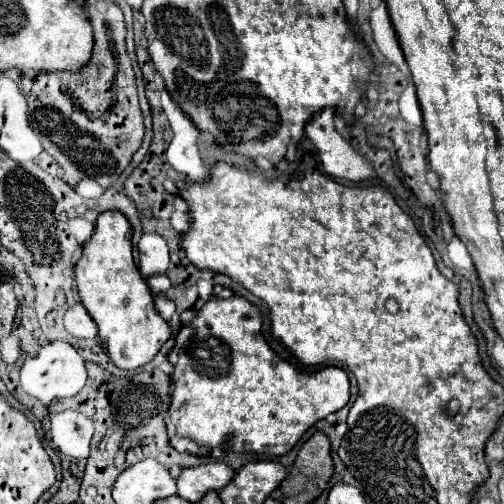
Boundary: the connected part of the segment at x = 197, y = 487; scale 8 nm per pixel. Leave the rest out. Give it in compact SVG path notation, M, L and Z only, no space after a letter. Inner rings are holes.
M210 462L194 468L184 468L176 478L178 496L188 502L200 502L208 490L220 490L230 482L234 470L226 462Z

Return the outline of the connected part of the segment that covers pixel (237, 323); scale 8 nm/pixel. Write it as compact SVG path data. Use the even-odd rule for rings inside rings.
M210 298L196 314L196 318L192 320L192 328L194 328L194 336L186 342L186 346L182 348L182 358L178 360L178 364L174 366L174 376L172 376L172 382L174 382L174 392L172 392L172 404L170 404L170 420L176 428L176 434L178 436L184 436L184 438L190 438L194 440L196 444L200 446L222 446L222 448L232 448L236 452L256 452L256 454L272 454L272 456L282 456L286 454L300 438L302 434L314 426L318 420L326 418L328 414L332 412L338 412L342 406L348 404L350 400L350 380L348 380L348 374L338 368L338 366L324 366L316 372L302 372L300 368L292 366L290 362L286 360L280 360L278 354L266 344L266 340L262 338L260 334L260 328L262 328L262 316L260 316L260 310L256 306L252 306L246 298Z

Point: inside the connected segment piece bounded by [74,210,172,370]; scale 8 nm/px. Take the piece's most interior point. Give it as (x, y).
(130, 330)

